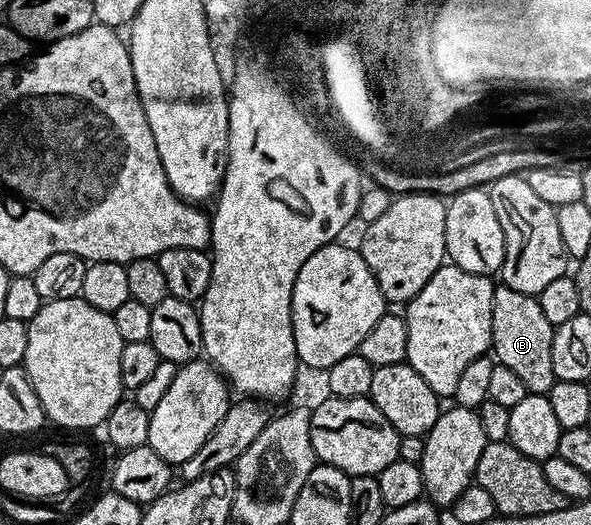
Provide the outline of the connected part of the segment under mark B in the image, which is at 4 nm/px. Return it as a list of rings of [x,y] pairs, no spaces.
[[[505,285],[494,288],[492,297],[492,355],[497,362],[504,364],[520,381],[524,381],[527,392],[531,395],[549,395],[555,383],[554,370],[552,369],[552,341],[554,340],[555,324],[544,317],[544,309],[540,309],[537,298],[524,293],[516,293],[516,289]]]

